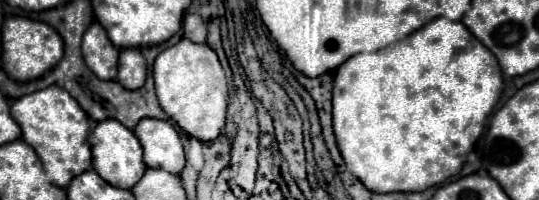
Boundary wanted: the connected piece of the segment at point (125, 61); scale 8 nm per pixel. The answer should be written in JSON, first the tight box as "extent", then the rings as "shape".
{"extent":[118,48,146,90],"shape":[[[138,48],[120,50],[118,82],[128,90],[138,90],[146,80],[146,60]]]}

